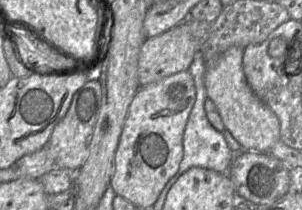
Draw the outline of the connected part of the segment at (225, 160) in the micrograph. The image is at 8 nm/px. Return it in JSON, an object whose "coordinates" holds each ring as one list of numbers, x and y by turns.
{"coordinates":[[198,51,188,69,194,79,196,89,196,100,190,112,183,135,183,159,180,163,176,175,182,175,192,167,202,167,219,173,227,173,233,164,233,151,231,151,222,135,209,122,204,109,204,103,207,99,207,92,204,85,204,76,206,71,206,62,202,52]]}

